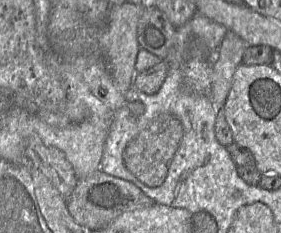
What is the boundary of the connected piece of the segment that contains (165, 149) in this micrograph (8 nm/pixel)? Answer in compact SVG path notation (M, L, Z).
M172 114L157 115L125 147L123 162L126 168L143 184L159 186L165 179L170 162L177 151L183 136L183 127Z

